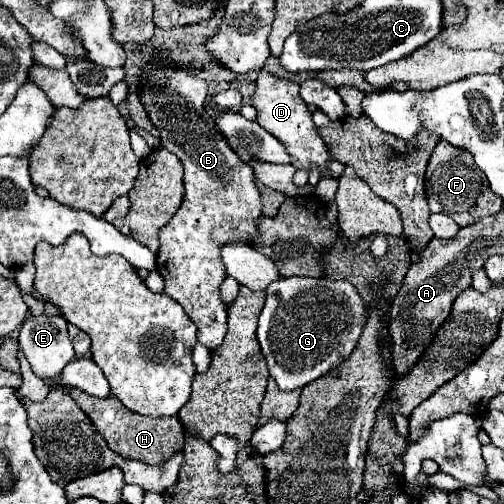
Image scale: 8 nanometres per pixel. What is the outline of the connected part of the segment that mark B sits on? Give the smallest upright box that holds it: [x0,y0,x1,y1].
[138,54,262,348]

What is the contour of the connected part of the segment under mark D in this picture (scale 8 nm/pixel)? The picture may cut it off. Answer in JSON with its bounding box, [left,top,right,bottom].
[252,70,330,170]

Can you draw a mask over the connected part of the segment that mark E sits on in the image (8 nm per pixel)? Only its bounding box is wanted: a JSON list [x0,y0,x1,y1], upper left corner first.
[18,314,74,380]

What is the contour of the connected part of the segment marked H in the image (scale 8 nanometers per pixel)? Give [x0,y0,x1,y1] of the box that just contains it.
[72,388,184,466]

